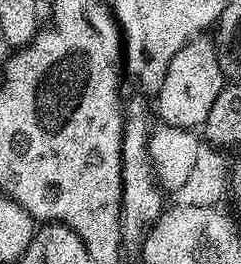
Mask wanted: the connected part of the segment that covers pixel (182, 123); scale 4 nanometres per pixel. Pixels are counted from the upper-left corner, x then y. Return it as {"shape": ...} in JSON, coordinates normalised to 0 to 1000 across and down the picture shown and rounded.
{"shape":[[[830,133],[801,152],[776,155],[768,178],[718,216],[718,239],[701,239],[701,269],[685,284],[685,314],[668,314],[651,379],[651,443],[693,473],[714,473],[726,496],[809,496],[859,462],[867,417],[884,409],[884,386],[900,360],[934,330],[934,295],[909,250],[909,212],[892,189],[888,152],[871,136]]]}

